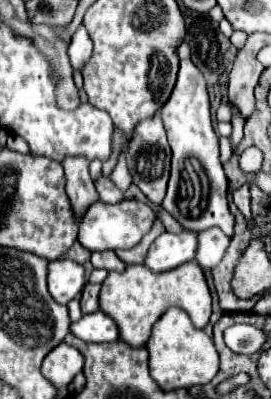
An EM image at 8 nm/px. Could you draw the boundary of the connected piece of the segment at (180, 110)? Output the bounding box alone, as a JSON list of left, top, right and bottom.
[160,59,234,235]

